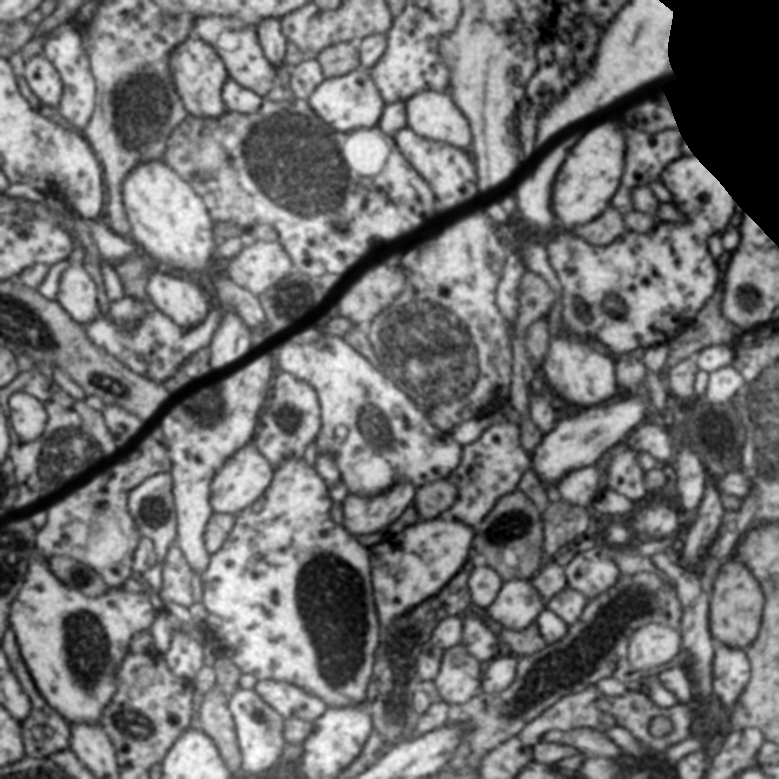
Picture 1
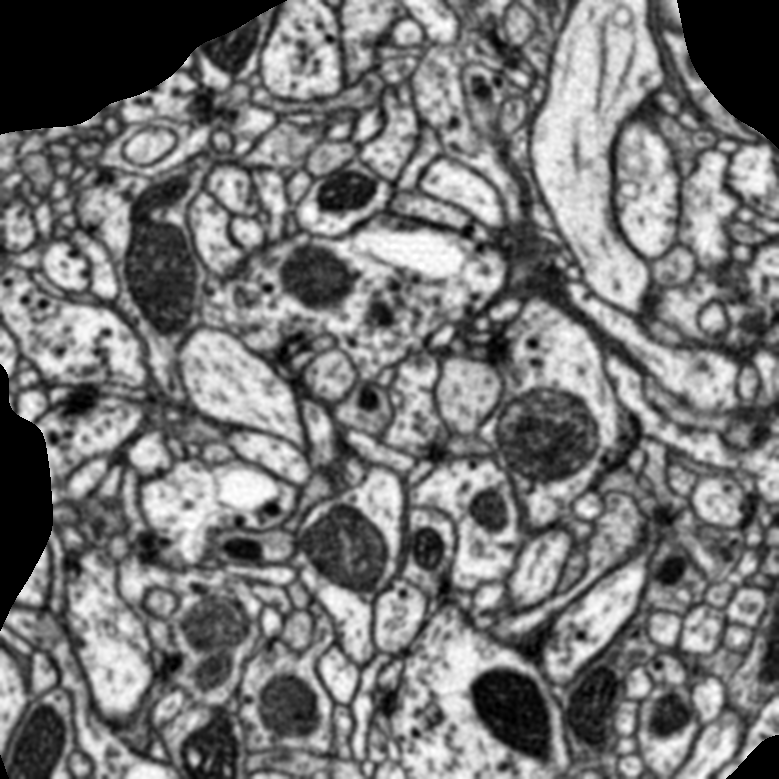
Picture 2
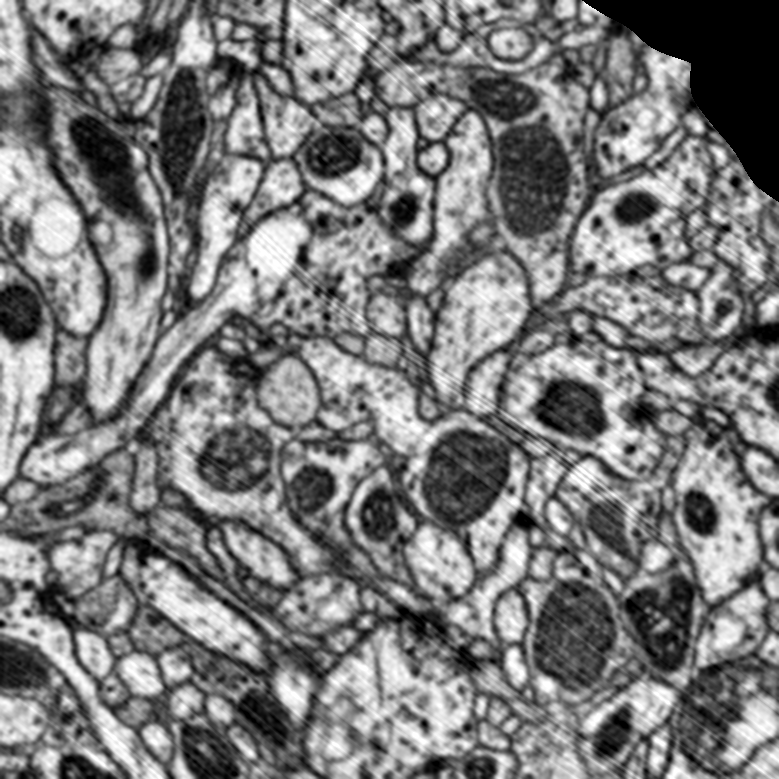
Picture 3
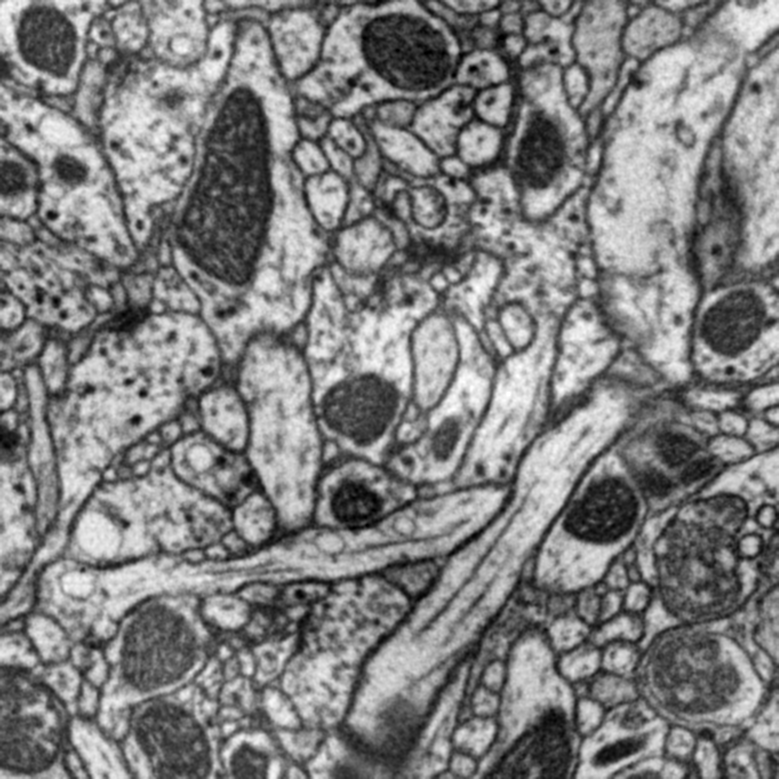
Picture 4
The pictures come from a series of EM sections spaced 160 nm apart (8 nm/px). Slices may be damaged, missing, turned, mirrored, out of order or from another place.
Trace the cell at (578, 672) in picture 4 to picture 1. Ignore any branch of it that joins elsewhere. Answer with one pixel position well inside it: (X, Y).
(477, 640)

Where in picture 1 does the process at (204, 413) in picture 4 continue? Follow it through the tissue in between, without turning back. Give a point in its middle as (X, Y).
(186, 303)

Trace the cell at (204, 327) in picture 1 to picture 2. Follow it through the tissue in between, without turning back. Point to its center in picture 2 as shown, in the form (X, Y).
(203, 498)

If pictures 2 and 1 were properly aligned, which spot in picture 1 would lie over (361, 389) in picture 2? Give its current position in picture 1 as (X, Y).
(297, 283)

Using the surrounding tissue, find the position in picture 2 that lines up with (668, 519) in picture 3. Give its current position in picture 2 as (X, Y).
(159, 656)

